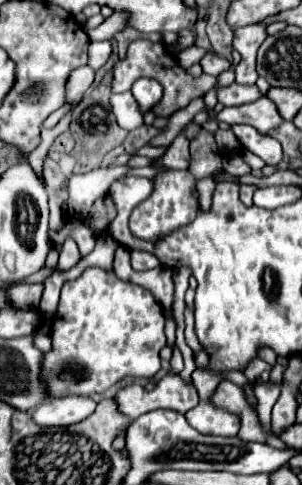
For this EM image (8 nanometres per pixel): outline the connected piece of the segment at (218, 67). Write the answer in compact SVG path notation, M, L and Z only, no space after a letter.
M207 53L199 63L204 73L214 77L231 67L231 63L227 59L213 53Z

